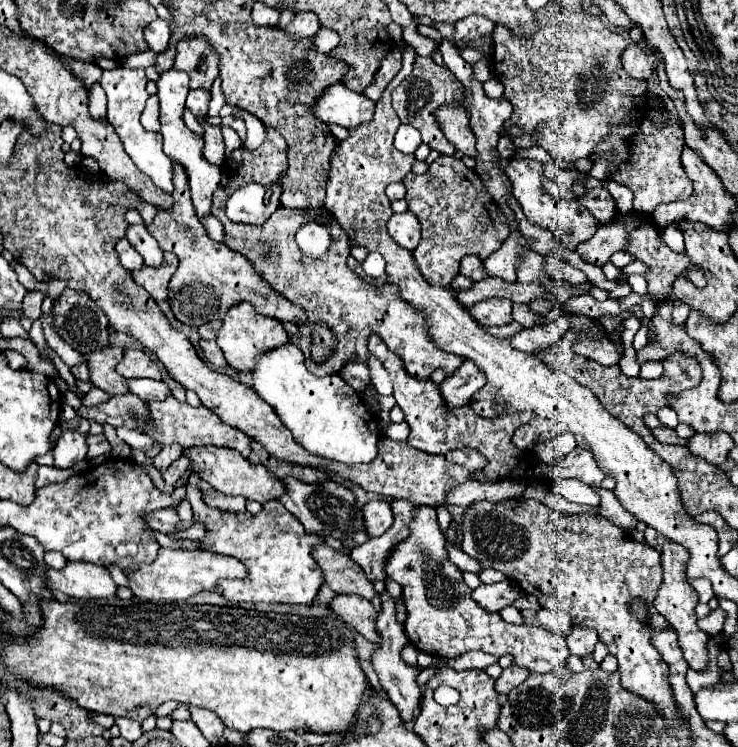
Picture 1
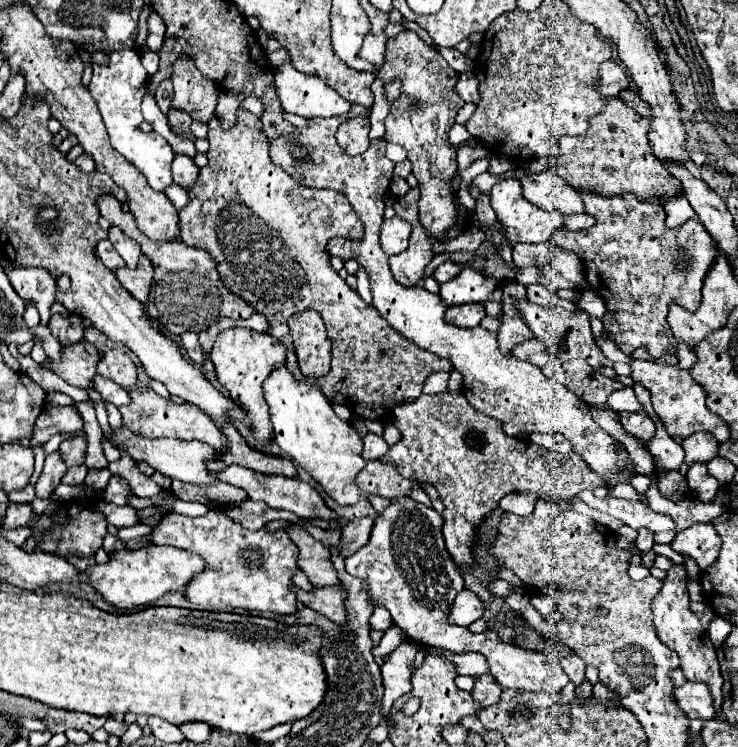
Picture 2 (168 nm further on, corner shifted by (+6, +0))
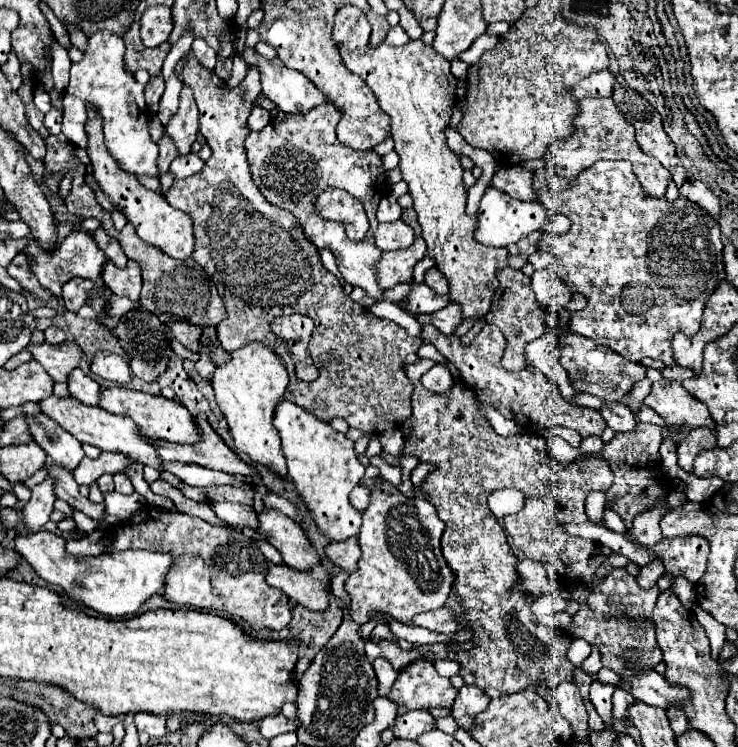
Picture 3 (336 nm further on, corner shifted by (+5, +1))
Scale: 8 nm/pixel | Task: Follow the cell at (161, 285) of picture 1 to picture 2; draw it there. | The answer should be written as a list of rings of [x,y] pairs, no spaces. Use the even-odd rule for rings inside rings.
[[[142,256],[140,258],[140,266],[136,270],[130,268],[120,268],[116,270],[116,278],[120,280],[120,284],[140,302],[148,302],[148,294],[150,294],[150,284],[152,284],[152,276],[154,276],[154,266],[152,262]]]

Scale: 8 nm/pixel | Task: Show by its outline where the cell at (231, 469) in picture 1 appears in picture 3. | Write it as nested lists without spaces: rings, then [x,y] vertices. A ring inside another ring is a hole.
[[[49,395],[49,397],[41,399],[39,409],[41,409],[43,415],[55,419],[65,431],[69,431],[81,443],[95,445],[101,451],[125,453],[127,457],[133,457],[133,461],[141,461],[141,465],[151,465],[155,469],[161,469],[161,459],[157,457],[157,449],[153,449],[153,445],[145,443],[145,437],[141,433],[137,433],[137,425],[133,425],[133,421],[129,421],[129,417],[113,415],[113,413],[101,409],[101,407],[83,405],[83,403],[75,401],[73,397],[61,399],[57,395]]]

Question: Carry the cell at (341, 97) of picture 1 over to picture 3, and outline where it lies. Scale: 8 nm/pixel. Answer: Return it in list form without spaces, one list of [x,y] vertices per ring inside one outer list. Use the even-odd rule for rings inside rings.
[[[245,47],[241,53],[243,61],[249,67],[257,67],[261,75],[261,95],[271,99],[285,113],[307,113],[313,105],[325,103],[321,91],[309,83],[303,73],[291,71],[283,65],[281,59],[263,59],[255,53],[253,47]]]

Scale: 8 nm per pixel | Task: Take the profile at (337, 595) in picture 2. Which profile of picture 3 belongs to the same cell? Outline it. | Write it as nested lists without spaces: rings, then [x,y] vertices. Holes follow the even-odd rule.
[[[269,563],[265,581],[271,587],[281,589],[293,603],[299,603],[311,611],[321,611],[329,607],[329,593],[325,593],[327,571],[321,565],[297,571],[287,565]]]

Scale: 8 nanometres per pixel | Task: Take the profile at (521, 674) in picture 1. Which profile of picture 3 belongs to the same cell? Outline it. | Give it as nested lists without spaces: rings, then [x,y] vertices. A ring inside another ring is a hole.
[[[463,685],[457,691],[455,703],[451,707],[451,717],[455,719],[455,723],[459,727],[463,727],[465,731],[469,729],[469,725],[473,725],[475,715],[481,713],[491,699],[485,697],[485,693],[481,693],[481,689],[475,689],[473,685]]]

